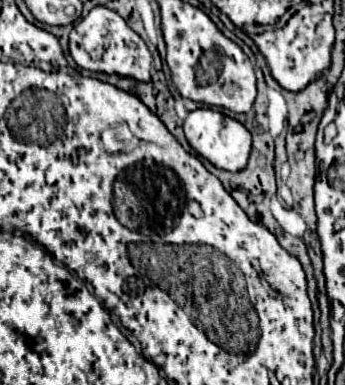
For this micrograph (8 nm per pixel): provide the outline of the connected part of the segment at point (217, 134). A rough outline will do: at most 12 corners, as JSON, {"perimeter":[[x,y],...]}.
{"perimeter":[[195,109],[189,145],[215,167],[241,171],[251,133],[235,119]]}

